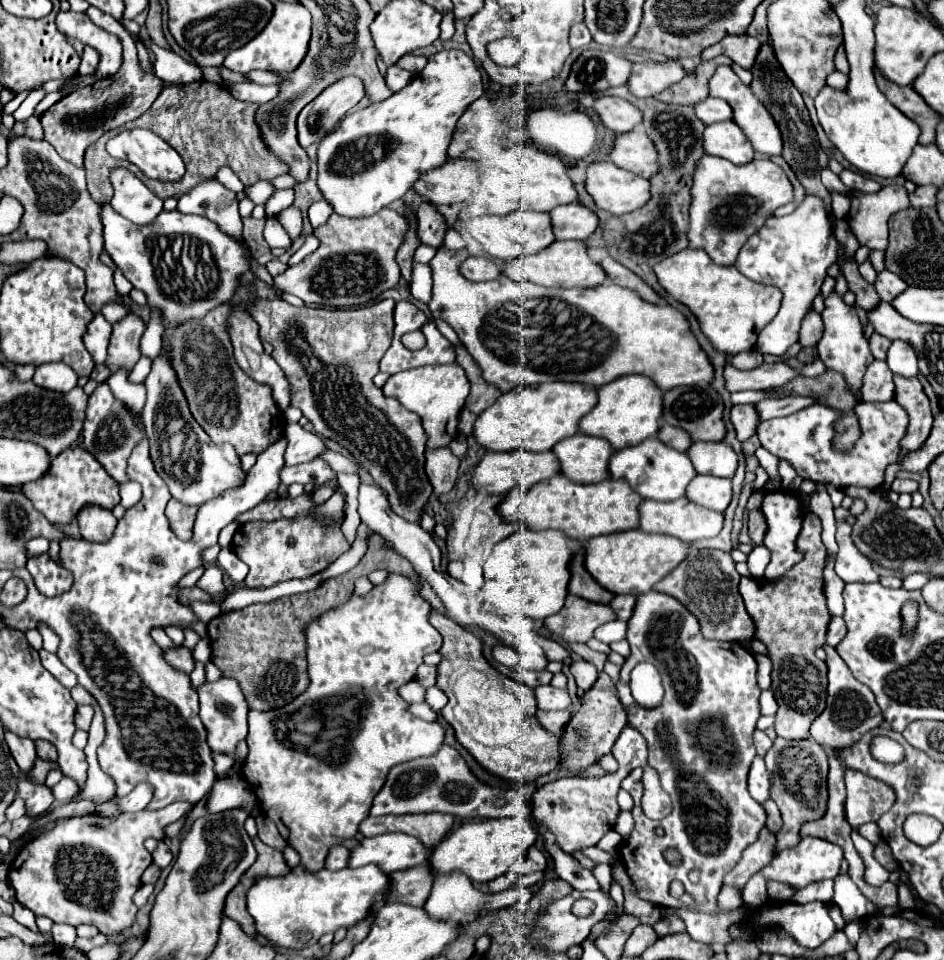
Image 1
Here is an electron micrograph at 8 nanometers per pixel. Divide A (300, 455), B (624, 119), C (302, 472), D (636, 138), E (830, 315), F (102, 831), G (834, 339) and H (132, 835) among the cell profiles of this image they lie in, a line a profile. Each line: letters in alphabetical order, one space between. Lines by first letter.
A
B
C
D
E G
F H

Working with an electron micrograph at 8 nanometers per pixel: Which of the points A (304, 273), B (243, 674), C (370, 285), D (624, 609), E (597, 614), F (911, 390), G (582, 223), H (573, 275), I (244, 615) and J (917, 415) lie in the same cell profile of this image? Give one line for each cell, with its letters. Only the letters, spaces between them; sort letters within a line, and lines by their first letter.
A C
B I
D
E
F J
G
H

